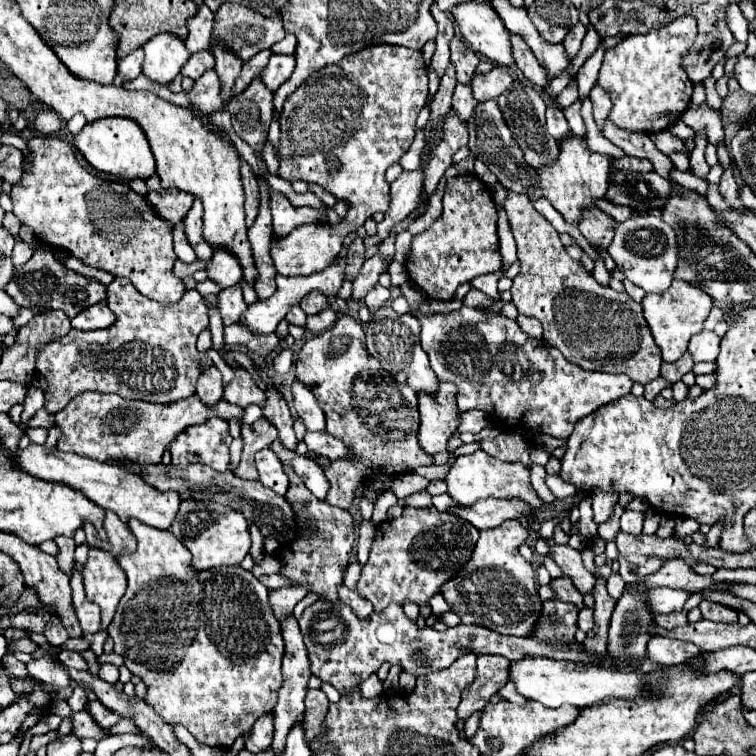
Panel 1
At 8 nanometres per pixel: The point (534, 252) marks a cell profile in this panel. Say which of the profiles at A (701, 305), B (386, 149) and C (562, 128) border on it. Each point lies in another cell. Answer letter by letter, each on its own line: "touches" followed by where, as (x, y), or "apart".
A: touches (651, 332)
B: apart
C: apart

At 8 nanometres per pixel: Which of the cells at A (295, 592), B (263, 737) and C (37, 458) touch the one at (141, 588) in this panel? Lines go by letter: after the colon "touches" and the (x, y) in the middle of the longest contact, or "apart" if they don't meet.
A: touches (272, 609)
B: touches (257, 720)
C: touches (147, 524)

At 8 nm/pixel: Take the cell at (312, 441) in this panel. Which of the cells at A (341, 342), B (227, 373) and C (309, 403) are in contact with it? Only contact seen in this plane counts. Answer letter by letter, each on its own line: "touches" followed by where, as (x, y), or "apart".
A: touches (345, 445)
B: apart
C: touches (316, 431)

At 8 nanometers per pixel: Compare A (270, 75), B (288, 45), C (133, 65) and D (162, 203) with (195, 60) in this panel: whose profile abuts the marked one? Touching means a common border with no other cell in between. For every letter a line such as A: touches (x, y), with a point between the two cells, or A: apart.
A: apart
B: apart
C: apart
D: apart

